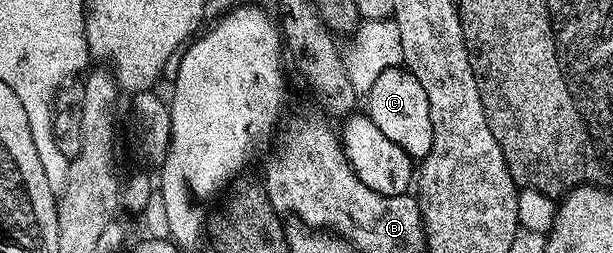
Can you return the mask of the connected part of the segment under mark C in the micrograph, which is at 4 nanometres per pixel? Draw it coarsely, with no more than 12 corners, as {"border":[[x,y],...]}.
{"border":[[405,68],[376,76],[368,116],[411,159],[432,148],[424,88]]}

